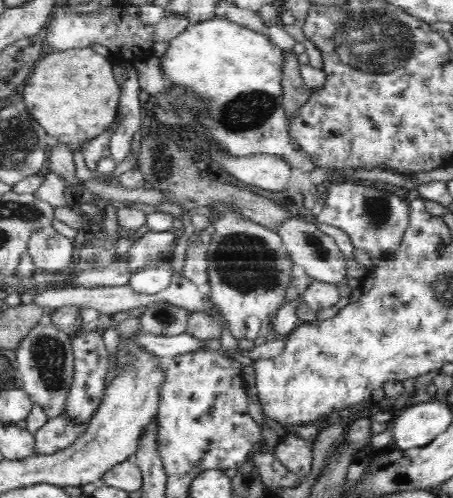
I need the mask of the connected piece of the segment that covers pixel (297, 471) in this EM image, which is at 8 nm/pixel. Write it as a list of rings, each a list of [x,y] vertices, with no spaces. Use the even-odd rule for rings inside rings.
[[[286,434],[275,448],[276,458],[298,478],[310,474],[312,444]]]

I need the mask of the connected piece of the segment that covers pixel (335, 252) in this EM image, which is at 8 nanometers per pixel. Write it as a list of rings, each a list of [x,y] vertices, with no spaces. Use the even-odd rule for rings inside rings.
[[[301,217],[290,218],[276,228],[275,234],[283,241],[289,258],[299,272],[307,274],[314,281],[324,281],[330,284],[347,280],[347,258],[342,255],[336,242],[317,228],[315,221],[310,222],[307,218]]]

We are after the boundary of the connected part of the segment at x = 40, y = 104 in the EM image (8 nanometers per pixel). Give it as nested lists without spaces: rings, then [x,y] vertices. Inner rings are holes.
[[[84,47],[46,52],[42,59],[34,65],[19,98],[23,99],[26,110],[47,134],[55,136],[60,143],[79,146],[96,139],[115,122],[119,110],[121,90],[118,90],[111,60],[96,53],[92,47]]]

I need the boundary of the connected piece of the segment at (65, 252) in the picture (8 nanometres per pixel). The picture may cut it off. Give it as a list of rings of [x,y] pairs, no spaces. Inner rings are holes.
[[[53,227],[43,228],[42,231],[35,232],[31,236],[30,242],[27,244],[28,256],[32,257],[32,261],[36,266],[36,270],[55,273],[62,271],[72,263],[74,246],[64,234],[59,234]]]

